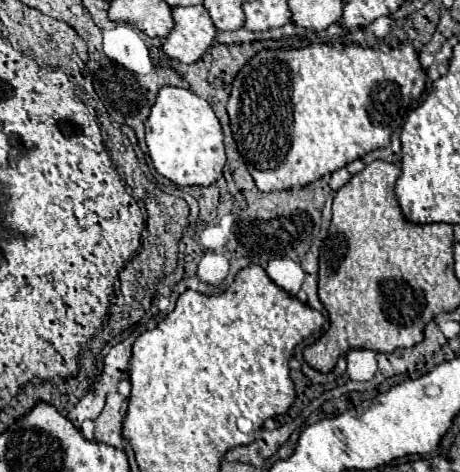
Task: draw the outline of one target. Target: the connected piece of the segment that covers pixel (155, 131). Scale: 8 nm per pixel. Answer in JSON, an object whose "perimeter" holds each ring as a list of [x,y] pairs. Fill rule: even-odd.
{"perimeter":[[[184,87],[160,89],[146,121],[146,145],[154,169],[180,187],[212,185],[226,163],[224,133],[212,105]]]}

